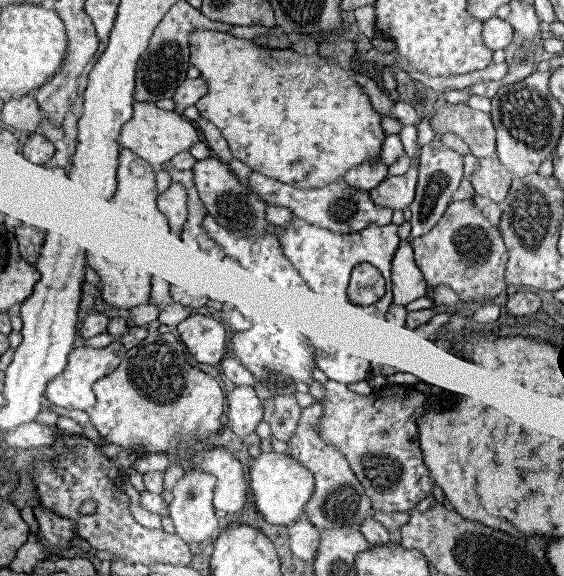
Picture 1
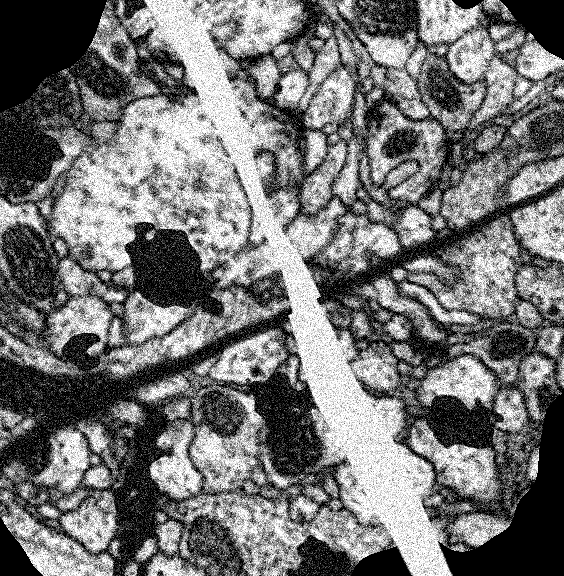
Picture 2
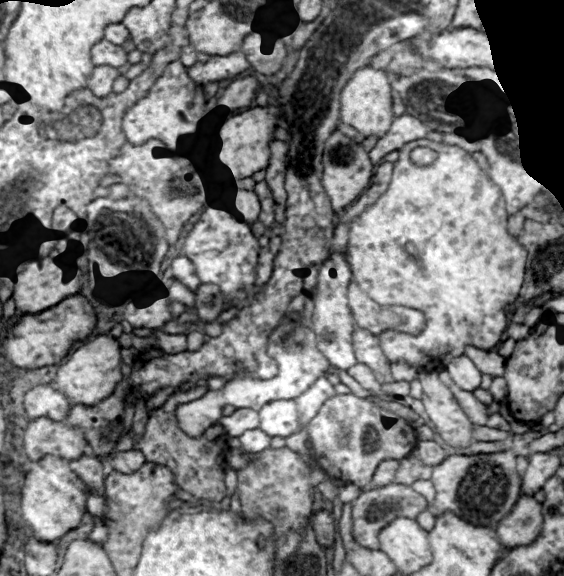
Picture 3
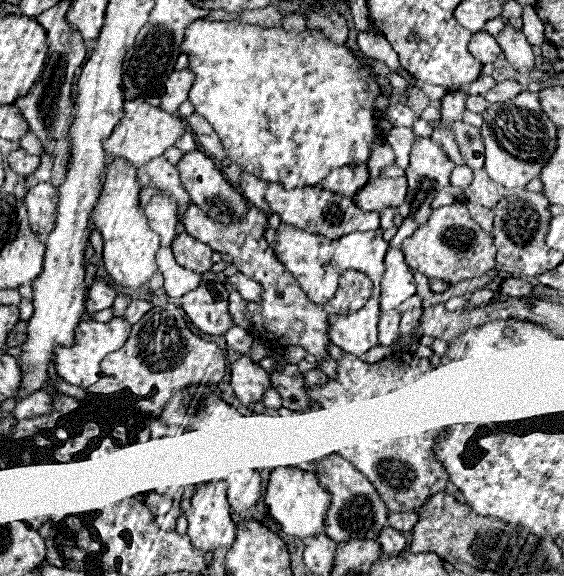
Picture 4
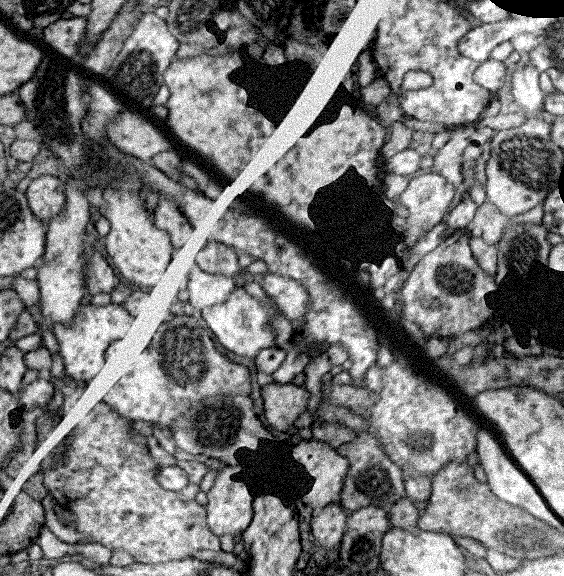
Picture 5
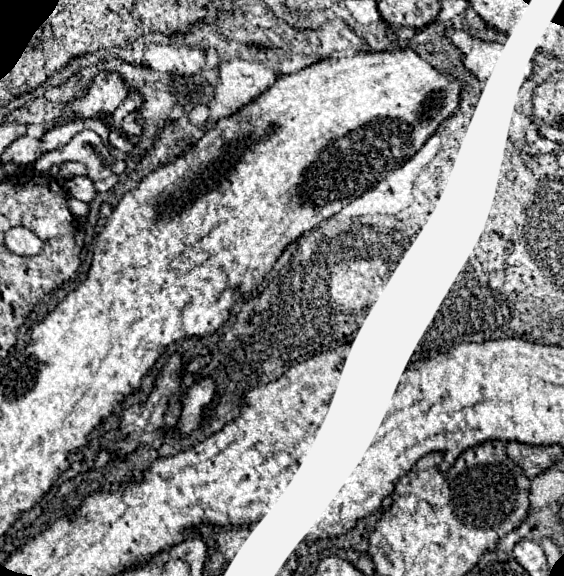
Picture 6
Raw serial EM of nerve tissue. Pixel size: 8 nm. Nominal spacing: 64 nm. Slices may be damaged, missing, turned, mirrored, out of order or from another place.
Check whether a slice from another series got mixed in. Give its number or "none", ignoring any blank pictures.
6

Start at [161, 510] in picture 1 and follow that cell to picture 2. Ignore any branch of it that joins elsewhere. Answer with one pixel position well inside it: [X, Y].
[303, 508]

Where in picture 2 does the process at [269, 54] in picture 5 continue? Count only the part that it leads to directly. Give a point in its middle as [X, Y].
[101, 132]

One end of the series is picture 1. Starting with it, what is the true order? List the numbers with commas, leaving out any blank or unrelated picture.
1, 4, 5, 2, 3

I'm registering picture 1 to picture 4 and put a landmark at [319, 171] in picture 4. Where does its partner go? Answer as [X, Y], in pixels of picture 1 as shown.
[332, 174]

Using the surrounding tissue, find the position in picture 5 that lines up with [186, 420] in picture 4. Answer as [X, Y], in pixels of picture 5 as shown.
[213, 442]

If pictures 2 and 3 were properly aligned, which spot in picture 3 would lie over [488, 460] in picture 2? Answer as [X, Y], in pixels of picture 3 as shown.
[20, 363]

